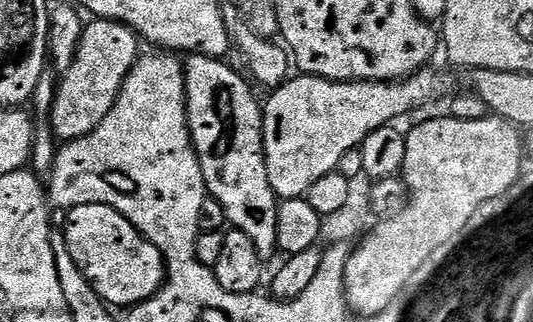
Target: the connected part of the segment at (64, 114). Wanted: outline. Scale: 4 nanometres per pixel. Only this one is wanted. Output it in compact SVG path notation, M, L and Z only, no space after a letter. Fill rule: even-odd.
M94 18L86 22L75 61L60 78L54 97L53 123L58 140L81 139L90 135L99 121L111 113L123 89L123 81L139 58L137 43L139 36L130 27L116 23L114 19Z

